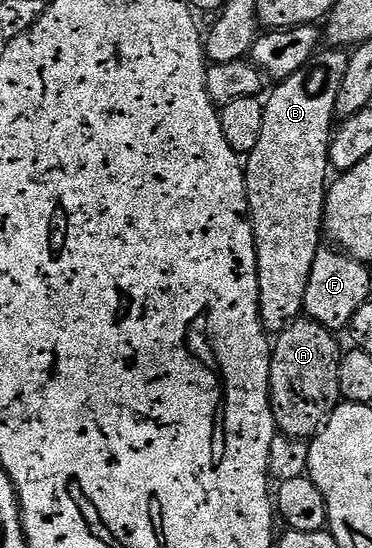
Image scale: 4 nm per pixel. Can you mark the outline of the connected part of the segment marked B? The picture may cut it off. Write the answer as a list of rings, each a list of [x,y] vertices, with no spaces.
[[[345,50],[329,51],[333,52],[322,51],[311,57],[304,68],[295,70],[291,78],[280,81],[274,87],[277,89],[270,94],[269,100],[264,101],[263,130],[259,133],[259,142],[255,142],[255,150],[247,153],[243,164],[245,189],[249,195],[249,220],[253,224],[257,247],[261,321],[270,334],[282,332],[290,320],[302,315],[307,278],[311,278],[311,262],[315,262],[315,254],[323,246],[325,194],[331,173],[329,138],[335,127],[339,86],[343,84],[343,74],[347,72],[350,57]]]

